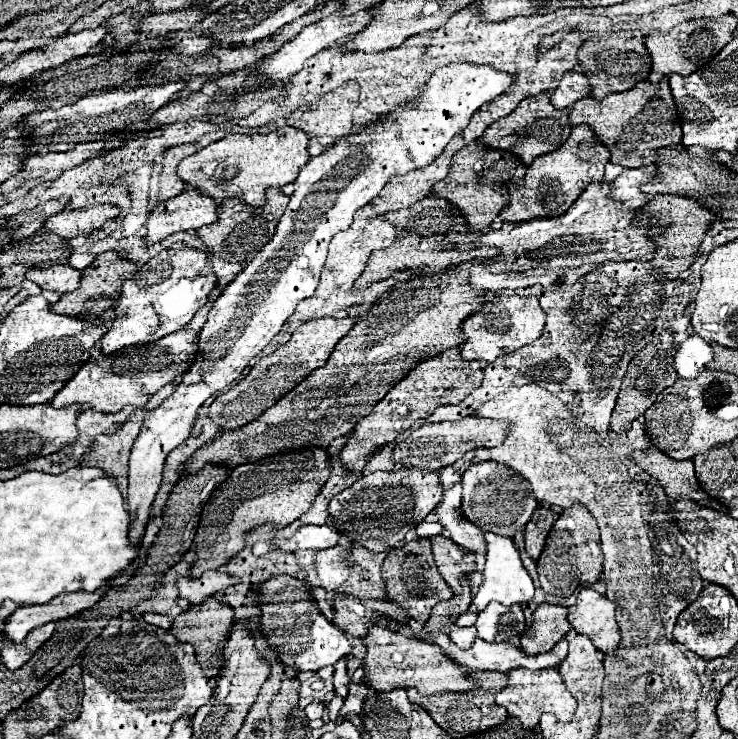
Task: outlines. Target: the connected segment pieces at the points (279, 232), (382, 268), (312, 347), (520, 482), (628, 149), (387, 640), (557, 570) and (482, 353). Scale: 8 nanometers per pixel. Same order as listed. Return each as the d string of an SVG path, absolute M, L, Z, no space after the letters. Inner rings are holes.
M452 63L446 67L440 67L436 73L432 73L430 81L426 83L422 91L422 101L412 103L412 109L396 109L396 113L390 113L384 117L384 121L378 121L376 125L368 125L368 129L360 129L360 133L352 133L350 137L340 137L336 145L326 149L320 157L312 157L310 163L302 169L298 179L294 181L296 191L290 197L290 203L276 227L276 235L264 249L260 249L248 265L220 291L216 301L212 303L212 309L208 313L208 321L204 323L198 339L198 357L190 365L188 373L182 375L176 391L162 401L156 409L150 411L150 415L144 419L144 425L140 429L140 435L132 447L130 455L130 475L128 475L128 513L130 513L130 533L132 541L140 541L144 535L144 527L150 519L150 505L160 489L162 483L162 469L166 463L166 457L172 449L182 445L192 431L192 425L196 423L198 409L206 403L208 397L222 391L226 385L234 383L240 373L248 367L250 359L256 357L274 335L280 333L286 319L294 313L296 305L302 299L308 299L320 281L320 273L328 255L330 239L340 231L348 229L352 225L354 213L364 207L368 201L372 201L388 183L392 177L404 177L406 173L420 169L424 165L430 165L448 145L448 141L468 125L470 117L486 103L490 103L494 97L502 95L506 87L510 85L510 75L494 71L488 65L470 65L470 63Z
M426 197L424 201L418 201L416 205L404 207L400 211L392 211L384 215L394 227L396 227L396 241L392 247L388 249L380 249L374 251L370 255L370 261L366 265L366 271L372 271L372 279L368 279L364 273L356 279L356 289L366 289L372 283L382 281L386 277L390 277L396 271L414 271L414 273L436 273L436 271L444 271L452 265L460 265L464 261L478 261L478 259L492 259L498 255L496 247L478 247L478 249L470 249L460 253L456 249L456 245L464 245L464 243L478 243L480 241L480 231L472 233L468 229L468 221L466 221L466 231L452 231L452 203L440 197Z
M322 317L322 319L310 319L294 331L292 339L278 347L272 355L262 357L248 373L246 379L236 383L230 391L216 397L216 401L210 405L210 415L216 425L222 429L236 429L242 425L248 425L256 417L260 417L266 409L270 409L278 399L282 399L288 391L292 391L302 379L306 379L314 369L322 367L330 353L334 351L336 343L356 325L356 317L346 319L334 319L334 317Z
M496 461L472 463L462 475L462 513L482 531L514 537L520 529L526 527L538 507L540 503L534 497L530 483L506 465L500 465Z
M666 77L660 83L642 81L640 85L636 85L636 89L630 89L628 93L610 93L602 101L596 101L594 97L584 97L582 101L576 101L572 105L570 121L572 125L590 125L610 149L612 163L622 167L636 169L644 165L654 165L658 161L658 149L678 145L682 141L680 117Z
M378 625L368 631L364 643L368 647L368 653L364 657L364 669L366 669L364 679L376 691L414 687L420 695L434 695L442 691L470 691L476 687L476 683L468 679L466 667L458 665L454 659L444 655L434 643L410 639L404 637L402 633L392 633Z
M576 503L574 507L560 513L558 521L548 535L544 553L540 555L538 569L540 569L540 585L544 593L552 593L558 597L570 597L576 587L594 585L602 575L602 549L600 549L600 531L592 513L582 505Z
M496 295L492 301L488 301L478 313L468 317L462 325L466 341L460 345L464 361L488 361L492 363L500 355L514 353L516 349L534 343L542 333L546 325L546 315L538 303L536 297L502 297Z

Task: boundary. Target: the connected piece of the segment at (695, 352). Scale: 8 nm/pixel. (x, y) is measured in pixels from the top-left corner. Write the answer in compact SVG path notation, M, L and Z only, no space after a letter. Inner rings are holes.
M692 335L680 343L674 355L674 367L680 377L696 379L712 359L714 359L712 347L702 337Z

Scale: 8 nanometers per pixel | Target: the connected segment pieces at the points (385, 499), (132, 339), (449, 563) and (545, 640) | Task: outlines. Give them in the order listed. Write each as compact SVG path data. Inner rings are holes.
M398 469L398 471L376 471L366 477L360 477L352 487L338 493L330 505L330 517L334 527L340 529L344 537L350 537L362 547L382 553L384 549L394 547L398 541L404 541L404 535L424 521L428 513L442 501L442 483L440 471L424 469Z
M176 243L174 247L164 249L158 257L142 265L132 279L124 281L116 319L112 321L110 331L100 339L100 347L106 353L114 353L122 347L156 341L186 327L196 311L208 303L214 287L216 273L206 251L188 247L186 243Z
M454 547L446 559L436 559L436 567L440 571L440 575L446 579L446 583L450 585L450 589L456 593L460 593L460 579L468 573L476 571L476 561L474 555L464 553L460 547Z
M542 603L534 615L534 625L528 625L522 635L522 649L526 653L544 653L544 649L552 649L572 629L568 623L568 607Z

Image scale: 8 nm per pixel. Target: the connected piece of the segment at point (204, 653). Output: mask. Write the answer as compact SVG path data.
M210 597L208 601L190 607L186 613L178 615L174 625L172 625L172 633L178 641L182 643L190 643L196 651L196 657L200 661L200 667L204 671L204 675L208 679L216 679L220 669L222 669L222 653L224 653L224 641L230 637L232 631L232 623L234 623L234 611L230 605L224 605L220 601L216 601L214 597Z

